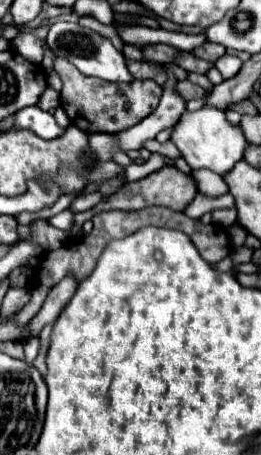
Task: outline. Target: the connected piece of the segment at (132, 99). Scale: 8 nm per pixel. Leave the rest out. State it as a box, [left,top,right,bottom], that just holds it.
[54,58,162,134]

